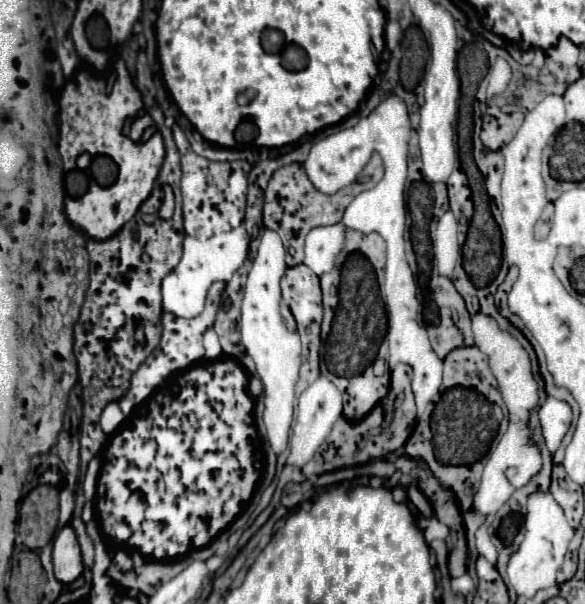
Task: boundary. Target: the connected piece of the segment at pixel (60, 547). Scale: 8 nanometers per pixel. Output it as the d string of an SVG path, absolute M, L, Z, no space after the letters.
M65 525L55 537L53 565L55 565L55 577L61 583L71 583L83 573L81 549L79 549L79 541L71 525Z

